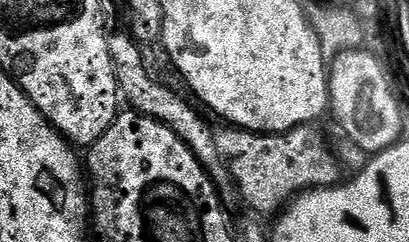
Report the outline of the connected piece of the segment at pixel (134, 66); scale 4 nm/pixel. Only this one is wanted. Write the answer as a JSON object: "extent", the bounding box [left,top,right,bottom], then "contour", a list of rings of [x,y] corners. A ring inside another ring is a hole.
{"extent":[108,34,341,214],"contour":[[[116,34],[109,35],[108,45],[112,48],[116,82],[127,107],[176,132],[178,138],[184,140],[200,160],[204,171],[221,189],[233,188],[247,211],[276,214],[301,192],[311,192],[313,188],[331,188],[341,183],[340,164],[328,149],[319,127],[292,128],[289,132],[275,134],[246,132],[231,126],[215,128],[207,124],[174,89],[159,84],[144,69],[141,45],[132,38],[125,39]]]}

